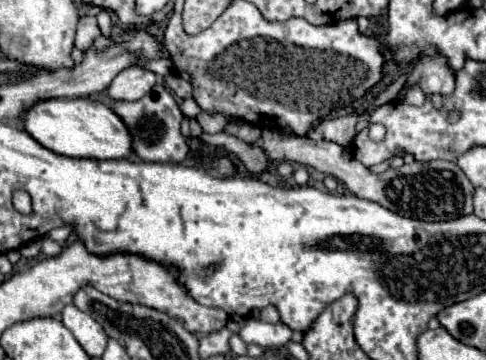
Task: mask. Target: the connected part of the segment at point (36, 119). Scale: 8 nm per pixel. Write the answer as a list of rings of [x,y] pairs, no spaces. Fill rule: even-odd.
[[[46,99],[34,103],[22,113],[24,129],[46,149],[66,157],[122,159],[132,153],[132,139],[122,119],[104,103],[78,99]]]

